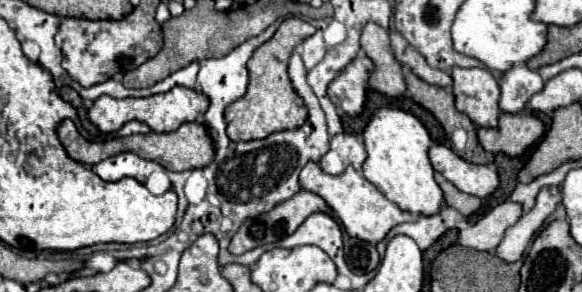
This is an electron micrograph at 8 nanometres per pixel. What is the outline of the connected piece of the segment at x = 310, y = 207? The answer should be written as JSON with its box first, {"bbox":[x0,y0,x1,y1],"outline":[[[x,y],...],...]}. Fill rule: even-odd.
{"bbox":[228,189,332,255],"outline":[[[302,189],[302,191],[298,191],[294,197],[290,197],[290,199],[282,201],[280,205],[276,205],[272,211],[262,213],[262,215],[254,217],[254,219],[246,219],[246,221],[240,225],[238,233],[232,237],[232,241],[230,241],[230,249],[228,249],[228,251],[230,251],[232,255],[242,255],[242,253],[246,253],[246,251],[250,251],[250,249],[260,247],[260,245],[276,243],[276,241],[284,239],[286,235],[294,233],[294,231],[304,223],[304,219],[306,219],[308,215],[316,213],[316,211],[330,213],[332,209],[328,207],[328,203],[326,203],[320,195],[310,193],[310,191],[304,191],[304,189]]]}

